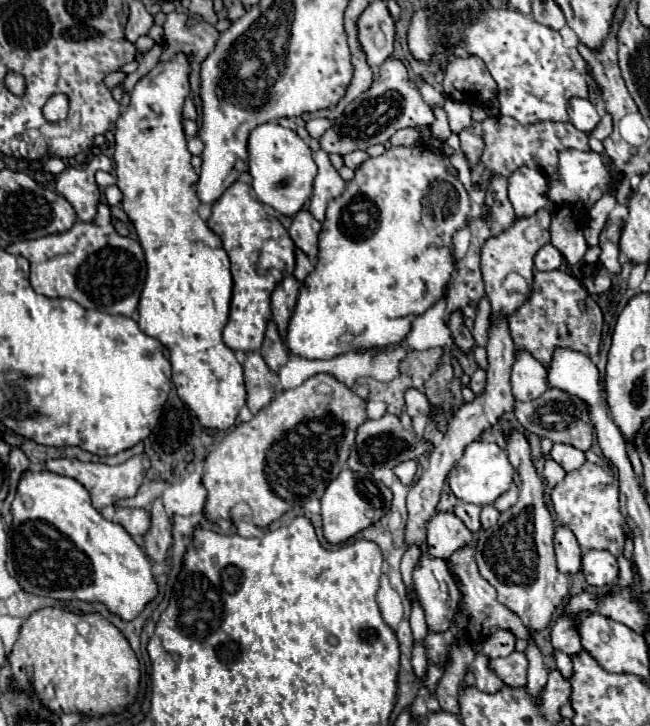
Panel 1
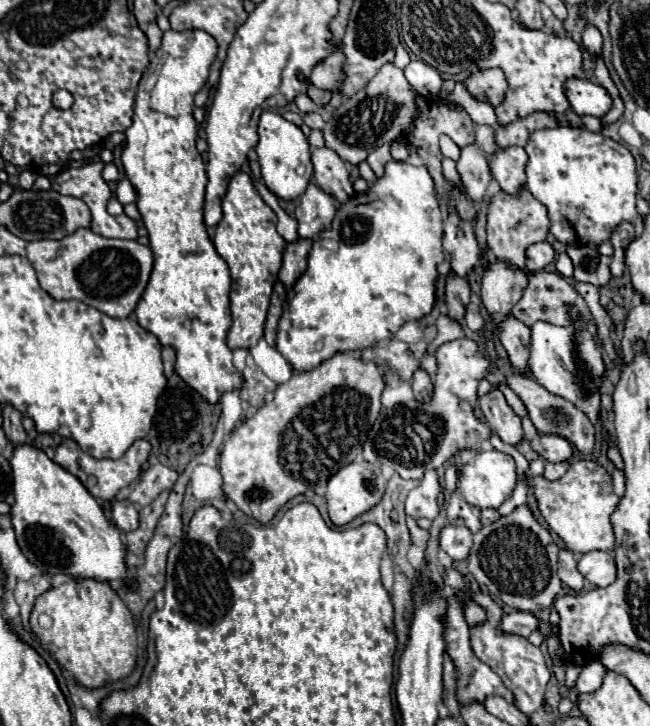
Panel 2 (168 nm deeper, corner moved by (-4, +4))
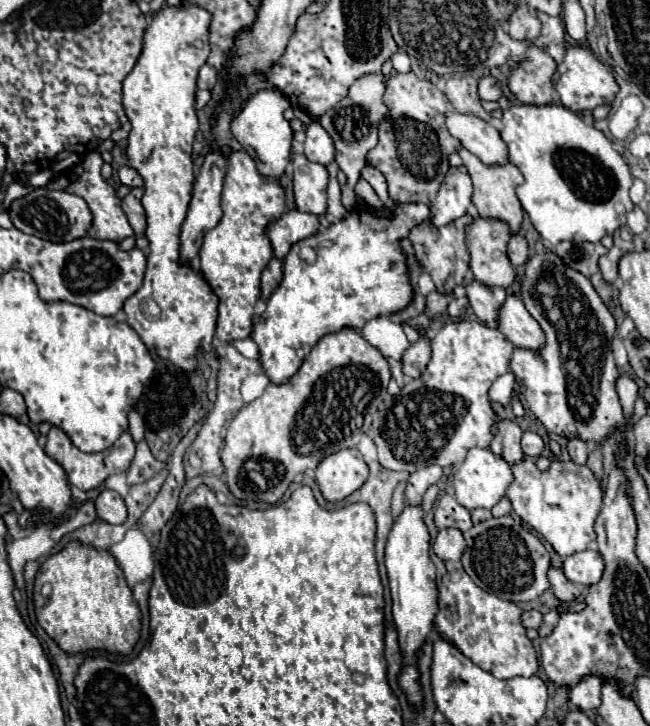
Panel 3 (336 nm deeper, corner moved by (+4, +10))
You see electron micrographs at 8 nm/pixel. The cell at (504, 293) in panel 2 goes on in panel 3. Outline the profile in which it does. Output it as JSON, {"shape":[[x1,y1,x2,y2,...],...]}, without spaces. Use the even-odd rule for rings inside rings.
{"shape":[[474,216,472,222,466,226,466,248,470,254,470,268,478,282,486,286,502,286,502,288,514,284,516,270,506,256,506,246,510,238,512,232,508,224,504,224,502,220,488,220,482,216]]}

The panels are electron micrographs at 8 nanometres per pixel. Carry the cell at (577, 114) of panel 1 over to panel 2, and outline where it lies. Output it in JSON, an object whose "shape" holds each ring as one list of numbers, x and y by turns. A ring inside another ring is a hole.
{"shape":[[572,78,564,84,564,92,566,92,566,98,570,100,570,106,572,110,578,114,578,116,604,116,610,106,612,106,612,98,610,94,598,86,596,82,592,80,578,80,578,78]]}

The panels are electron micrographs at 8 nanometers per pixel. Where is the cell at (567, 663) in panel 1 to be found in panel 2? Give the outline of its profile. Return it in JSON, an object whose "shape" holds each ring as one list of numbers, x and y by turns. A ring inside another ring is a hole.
{"shape":[[594,660,590,664,586,664,580,672,580,676,576,678,576,690,578,692,594,692,600,684,602,684,602,676,604,676,606,668]]}

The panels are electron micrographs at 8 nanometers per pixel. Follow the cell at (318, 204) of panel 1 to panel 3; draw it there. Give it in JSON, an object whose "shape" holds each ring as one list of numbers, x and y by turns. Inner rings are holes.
{"shape":[[312,120,306,128,306,140,304,140,304,154,312,162,330,164,334,160,334,142,328,136,328,132,320,126,318,120]]}

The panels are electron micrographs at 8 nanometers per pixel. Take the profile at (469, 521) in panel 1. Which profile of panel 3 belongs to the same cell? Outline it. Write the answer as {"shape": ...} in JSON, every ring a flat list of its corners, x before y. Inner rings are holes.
{"shape":[[444,494,440,498,434,512,434,520,438,528,458,528,462,532,472,528,470,512,464,506,460,506,452,494]]}

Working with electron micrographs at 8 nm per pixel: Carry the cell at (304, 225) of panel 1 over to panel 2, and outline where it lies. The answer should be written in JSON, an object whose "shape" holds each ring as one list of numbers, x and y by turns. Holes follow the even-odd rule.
{"shape":[[310,182,308,190,300,196,300,204,296,208,300,238,316,240,320,230,330,228,336,208,338,208,336,200,322,192,314,182]]}

